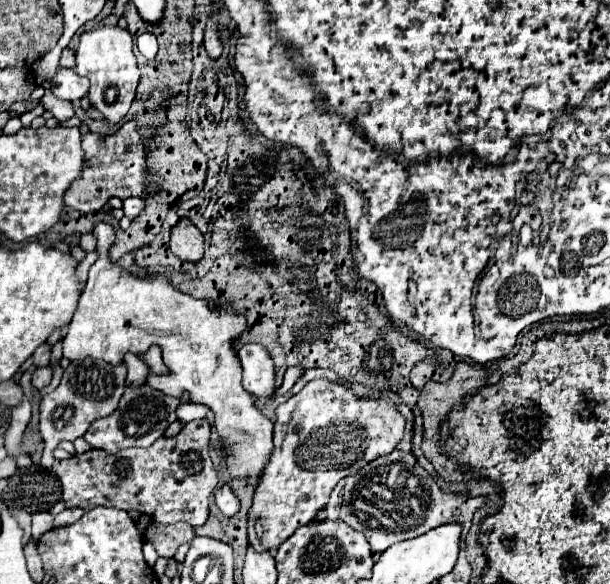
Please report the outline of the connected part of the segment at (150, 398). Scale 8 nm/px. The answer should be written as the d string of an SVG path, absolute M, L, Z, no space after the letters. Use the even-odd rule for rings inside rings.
M142 384L138 388L126 386L118 408L104 418L94 420L94 424L90 424L88 432L84 434L84 440L92 446L92 448L102 448L110 454L122 450L122 448L130 448L130 446L142 446L148 448L154 440L158 440L160 436L164 436L166 428L176 420L176 408L178 404L188 404L190 396L186 396L186 392L182 394L182 398L174 398L168 396L160 390L150 388L148 384Z

